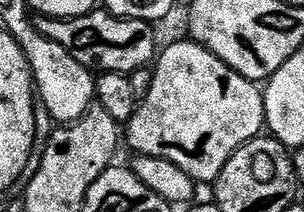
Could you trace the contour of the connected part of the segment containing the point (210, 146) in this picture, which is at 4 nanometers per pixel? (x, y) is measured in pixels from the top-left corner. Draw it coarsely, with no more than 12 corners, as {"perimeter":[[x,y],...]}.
{"perimeter":[[188,38],[125,125],[210,185],[264,131],[260,85]]}

